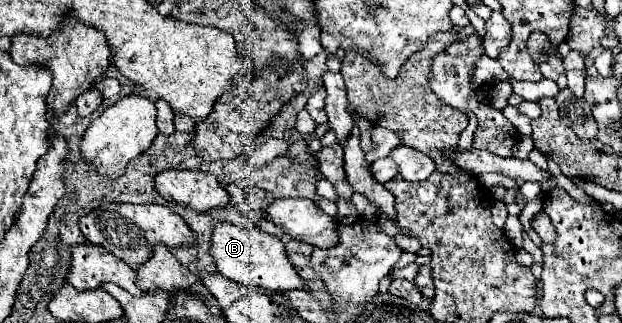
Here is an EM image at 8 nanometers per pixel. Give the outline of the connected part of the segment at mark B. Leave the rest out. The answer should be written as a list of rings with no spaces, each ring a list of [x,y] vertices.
[[[217,221],[213,223],[213,237],[209,249],[217,271],[237,283],[263,287],[269,291],[291,291],[291,289],[307,289],[307,283],[297,275],[293,265],[289,263],[281,239],[261,231],[261,229],[245,229],[241,225]]]

